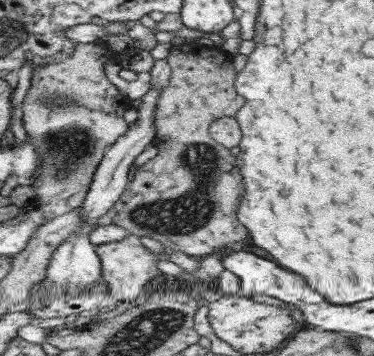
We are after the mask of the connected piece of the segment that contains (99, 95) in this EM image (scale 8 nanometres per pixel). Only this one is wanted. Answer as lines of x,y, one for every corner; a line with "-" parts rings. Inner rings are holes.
99,42
80,44
69,58
32,71
31,87
21,104
22,121
28,139
40,151
41,166
39,176
31,183
37,196
28,205
42,211
48,222
84,203
107,147
114,146
130,131
132,125
124,119
124,113
129,110
124,109
128,97
106,77
106,63
120,64
123,56
-
56,95
73,100
52,103

